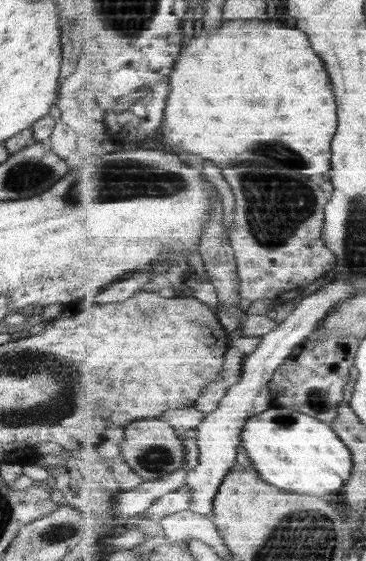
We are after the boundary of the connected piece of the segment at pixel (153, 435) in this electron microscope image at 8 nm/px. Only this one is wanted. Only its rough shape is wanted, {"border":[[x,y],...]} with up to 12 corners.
{"border":[[139,419],[118,449],[143,480],[183,466],[171,424]]}

